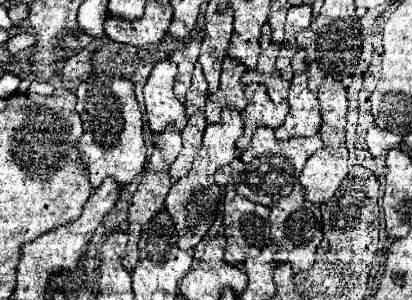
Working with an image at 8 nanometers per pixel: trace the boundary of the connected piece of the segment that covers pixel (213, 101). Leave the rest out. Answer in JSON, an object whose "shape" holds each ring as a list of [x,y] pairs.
{"shape":[[[225,57],[223,61],[223,71],[221,71],[221,89],[215,95],[207,97],[207,123],[217,123],[219,113],[225,107],[233,107],[237,111],[243,111],[247,101],[243,95],[245,85],[241,83],[243,73],[247,71],[245,65],[231,61]]]}

